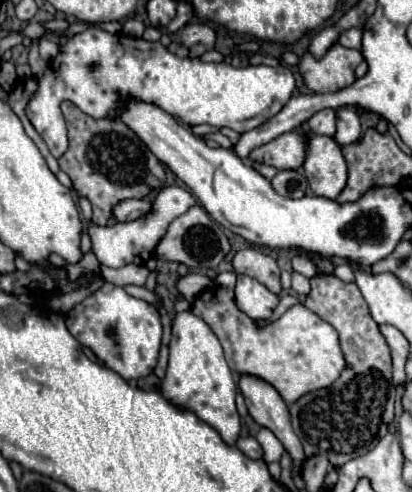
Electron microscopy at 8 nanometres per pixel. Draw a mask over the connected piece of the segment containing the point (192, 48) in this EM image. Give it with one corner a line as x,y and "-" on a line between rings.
189,23
179,33
181,43
189,49
189,57
199,57
215,45
215,31
205,23

